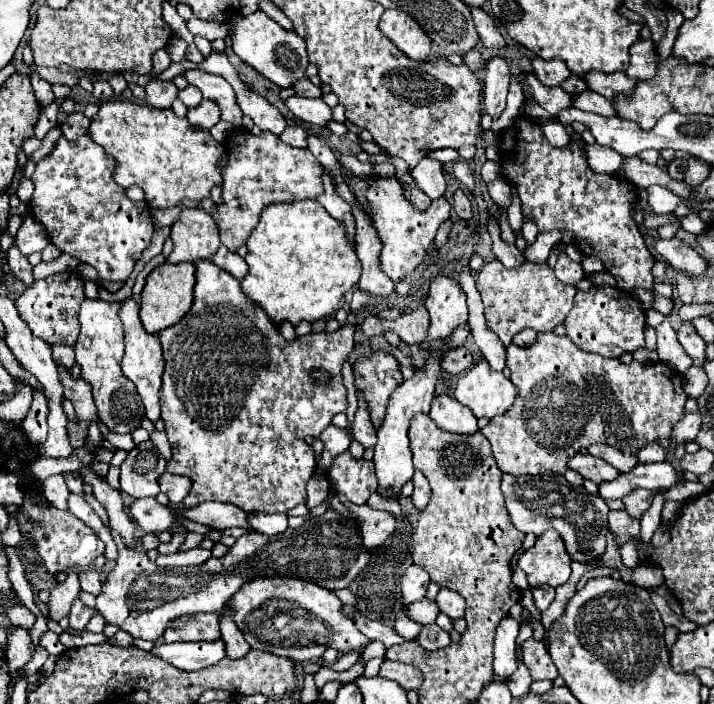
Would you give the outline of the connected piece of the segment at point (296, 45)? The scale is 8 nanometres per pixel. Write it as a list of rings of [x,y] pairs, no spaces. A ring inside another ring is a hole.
[[[256,11],[252,15],[234,21],[232,49],[242,61],[252,65],[258,73],[262,73],[266,79],[280,85],[282,89],[292,87],[300,79],[306,79],[308,55],[306,55],[304,39],[298,37],[294,31],[282,29],[274,19],[270,19],[262,11]]]

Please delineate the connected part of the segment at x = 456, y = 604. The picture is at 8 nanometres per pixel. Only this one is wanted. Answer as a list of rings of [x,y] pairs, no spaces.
[[[440,589],[440,593],[436,595],[436,603],[438,603],[440,611],[446,613],[450,619],[464,617],[464,601],[458,593],[454,593],[450,589]]]

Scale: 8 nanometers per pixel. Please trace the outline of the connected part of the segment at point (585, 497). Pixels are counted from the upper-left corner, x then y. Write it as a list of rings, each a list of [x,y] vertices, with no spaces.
[[[502,475],[502,493],[512,523],[522,533],[534,533],[536,537],[548,529],[556,529],[572,559],[582,563],[594,563],[606,549],[608,529],[608,505],[602,497],[588,493],[582,485],[570,485],[564,477],[532,477],[532,475]]]

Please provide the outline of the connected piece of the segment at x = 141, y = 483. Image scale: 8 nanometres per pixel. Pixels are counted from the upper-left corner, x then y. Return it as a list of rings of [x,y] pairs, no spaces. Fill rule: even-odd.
[[[142,441],[136,445],[128,459],[120,467],[120,487],[132,497],[156,497],[158,475],[166,469],[166,459],[160,455],[152,441]]]

